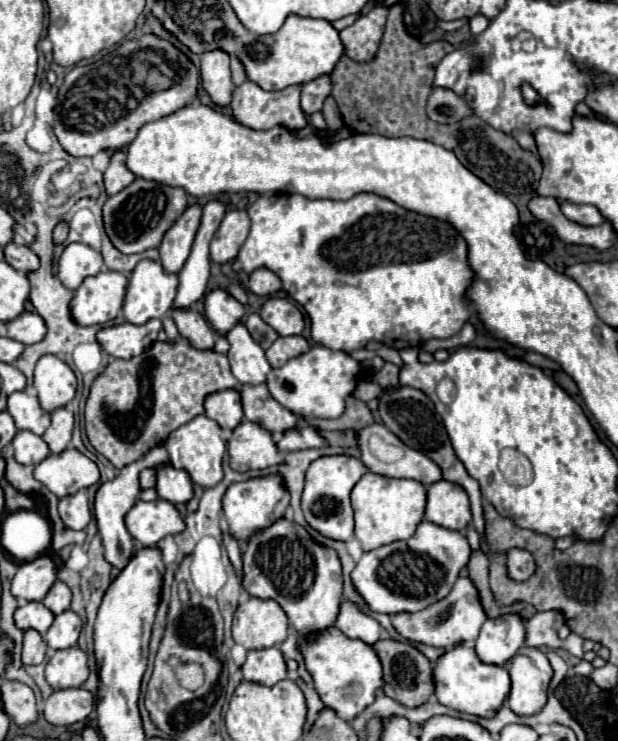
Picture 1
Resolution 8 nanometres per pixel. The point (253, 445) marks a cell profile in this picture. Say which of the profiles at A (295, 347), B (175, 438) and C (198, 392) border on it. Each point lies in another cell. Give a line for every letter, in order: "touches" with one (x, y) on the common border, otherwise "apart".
A: apart
B: touches (226, 442)
C: apart

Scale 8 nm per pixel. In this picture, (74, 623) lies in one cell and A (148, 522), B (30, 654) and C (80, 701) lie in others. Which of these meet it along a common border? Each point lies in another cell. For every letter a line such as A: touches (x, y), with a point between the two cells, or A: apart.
A: apart
B: touches (46, 643)
C: apart

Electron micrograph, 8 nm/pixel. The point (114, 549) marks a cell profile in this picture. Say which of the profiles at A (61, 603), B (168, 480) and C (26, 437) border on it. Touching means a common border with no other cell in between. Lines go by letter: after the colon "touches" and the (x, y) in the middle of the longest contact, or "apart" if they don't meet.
A: apart
B: touches (160, 464)
C: apart

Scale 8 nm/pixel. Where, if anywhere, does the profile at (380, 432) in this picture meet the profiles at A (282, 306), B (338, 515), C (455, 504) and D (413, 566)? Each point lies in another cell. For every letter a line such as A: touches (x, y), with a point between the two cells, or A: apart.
A: apart
B: touches (364, 463)
C: touches (433, 481)
D: apart

